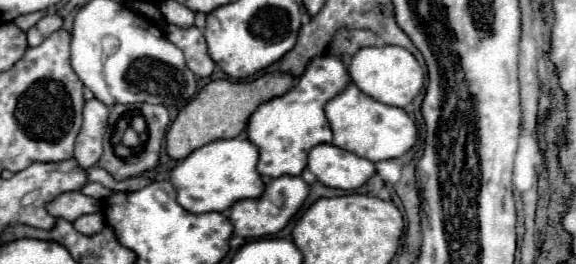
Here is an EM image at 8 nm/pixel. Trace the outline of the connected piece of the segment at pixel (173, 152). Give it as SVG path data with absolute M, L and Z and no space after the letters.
M265 73L253 81L229 81L229 79L217 79L207 83L177 115L177 119L171 123L165 139L165 147L169 157L173 159L185 159L191 151L217 141L217 139L233 139L239 133L245 131L249 115L265 101L279 97L287 93L293 87L293 77L289 73Z

